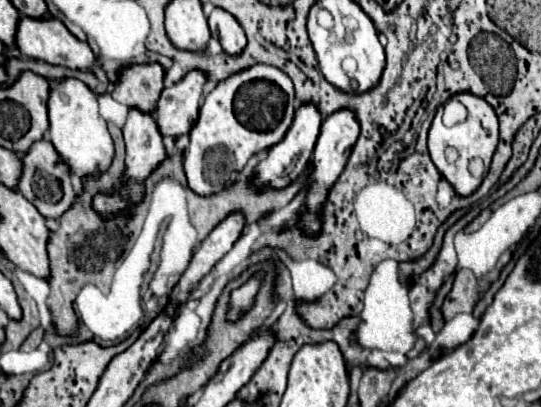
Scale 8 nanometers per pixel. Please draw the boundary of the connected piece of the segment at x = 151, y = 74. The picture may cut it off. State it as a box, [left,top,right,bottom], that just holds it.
[112,62,164,112]

